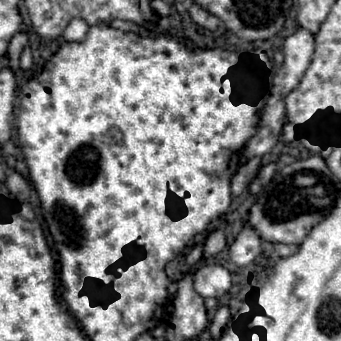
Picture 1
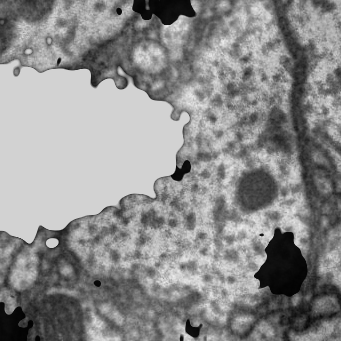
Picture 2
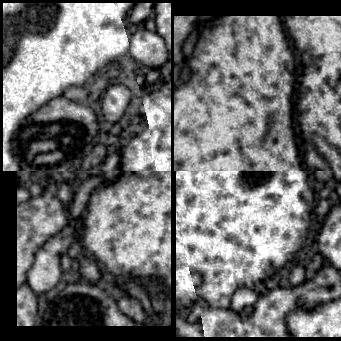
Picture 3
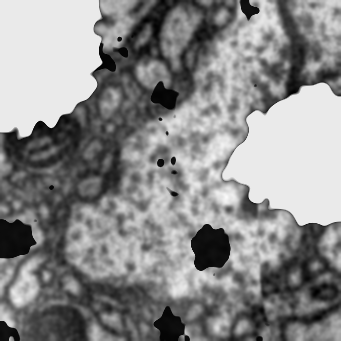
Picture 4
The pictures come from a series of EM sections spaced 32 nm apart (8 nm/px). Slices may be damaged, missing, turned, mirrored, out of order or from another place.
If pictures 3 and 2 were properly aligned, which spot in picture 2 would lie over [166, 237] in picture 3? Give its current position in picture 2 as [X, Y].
[145, 238]

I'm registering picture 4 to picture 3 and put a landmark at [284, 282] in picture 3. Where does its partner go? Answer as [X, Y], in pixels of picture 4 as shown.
[282, 288]

